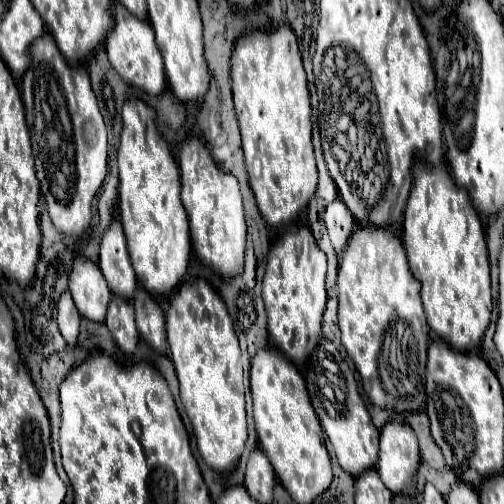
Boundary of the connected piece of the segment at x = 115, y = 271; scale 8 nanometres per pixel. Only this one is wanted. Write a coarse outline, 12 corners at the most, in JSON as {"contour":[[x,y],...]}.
{"contour":[[120,219],[100,243],[98,265],[114,295],[132,299],[136,273]]}

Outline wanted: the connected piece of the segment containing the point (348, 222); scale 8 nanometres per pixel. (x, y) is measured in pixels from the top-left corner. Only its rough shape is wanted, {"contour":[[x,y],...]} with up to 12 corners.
{"contour":[[344,201],[328,205],[326,221],[330,241],[340,253],[356,227]]}

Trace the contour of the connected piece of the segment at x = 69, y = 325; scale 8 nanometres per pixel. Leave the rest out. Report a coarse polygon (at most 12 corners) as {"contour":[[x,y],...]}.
{"contour":[[70,291],[58,299],[58,329],[70,345],[80,331],[80,313]]}

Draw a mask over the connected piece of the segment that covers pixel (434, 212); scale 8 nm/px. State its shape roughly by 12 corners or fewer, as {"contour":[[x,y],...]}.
{"contour":[[414,167],[404,247],[430,329],[474,351],[492,317],[480,215]]}

